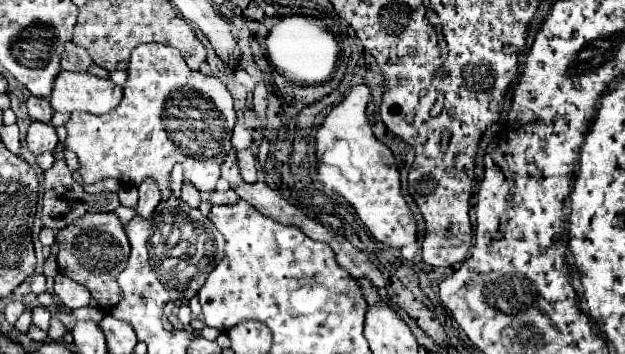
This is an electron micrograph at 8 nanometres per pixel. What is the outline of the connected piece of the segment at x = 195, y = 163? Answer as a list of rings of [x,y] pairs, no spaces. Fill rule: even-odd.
[[[147,43],[131,51],[121,103],[105,115],[93,115],[83,111],[71,113],[69,121],[65,123],[65,147],[79,157],[83,185],[99,183],[111,177],[123,185],[127,183],[137,187],[145,179],[153,179],[161,191],[161,199],[169,199],[169,173],[175,163],[183,165],[183,181],[191,183],[197,191],[215,189],[215,183],[221,177],[221,165],[231,151],[231,133],[235,121],[237,117],[233,97],[221,79],[207,77],[201,71],[189,69],[185,59],[171,45]],[[187,111],[193,111],[193,117],[187,117]]]

